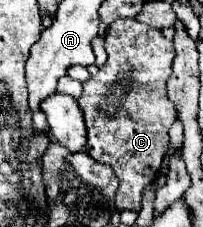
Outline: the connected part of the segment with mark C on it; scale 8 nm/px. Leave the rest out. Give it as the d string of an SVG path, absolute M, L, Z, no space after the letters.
M117 19L107 29L105 51L109 55L107 63L99 67L97 75L83 81L83 95L79 97L79 107L85 115L85 125L87 125L87 153L95 161L109 165L115 171L119 179L115 207L119 211L123 209L139 211L141 195L147 189L147 185L157 177L157 171L163 163L163 155L169 143L167 131L177 117L175 105L167 97L167 79L171 75L175 49L173 43L165 39L165 35L159 29L143 25L137 19Z

